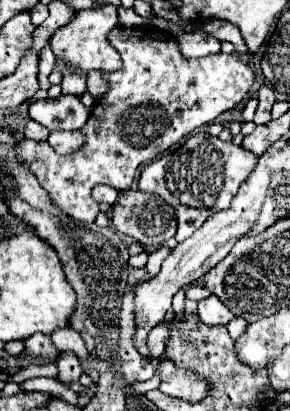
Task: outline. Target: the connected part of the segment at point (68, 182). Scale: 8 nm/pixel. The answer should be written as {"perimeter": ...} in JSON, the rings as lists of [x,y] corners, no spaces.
{"perimeter":[[[150,25],[132,29],[114,27],[108,33],[108,41],[120,53],[124,67],[122,71],[104,73],[110,91],[102,97],[102,103],[92,107],[90,119],[82,127],[86,145],[76,153],[56,155],[48,143],[28,139],[18,143],[24,165],[36,175],[52,201],[68,217],[88,223],[94,223],[100,210],[90,195],[94,185],[130,187],[142,163],[156,159],[194,129],[212,123],[220,113],[240,105],[254,83],[252,69],[240,61],[236,51],[230,55],[220,51],[200,59],[186,59],[180,55],[172,35],[156,31]]]}

